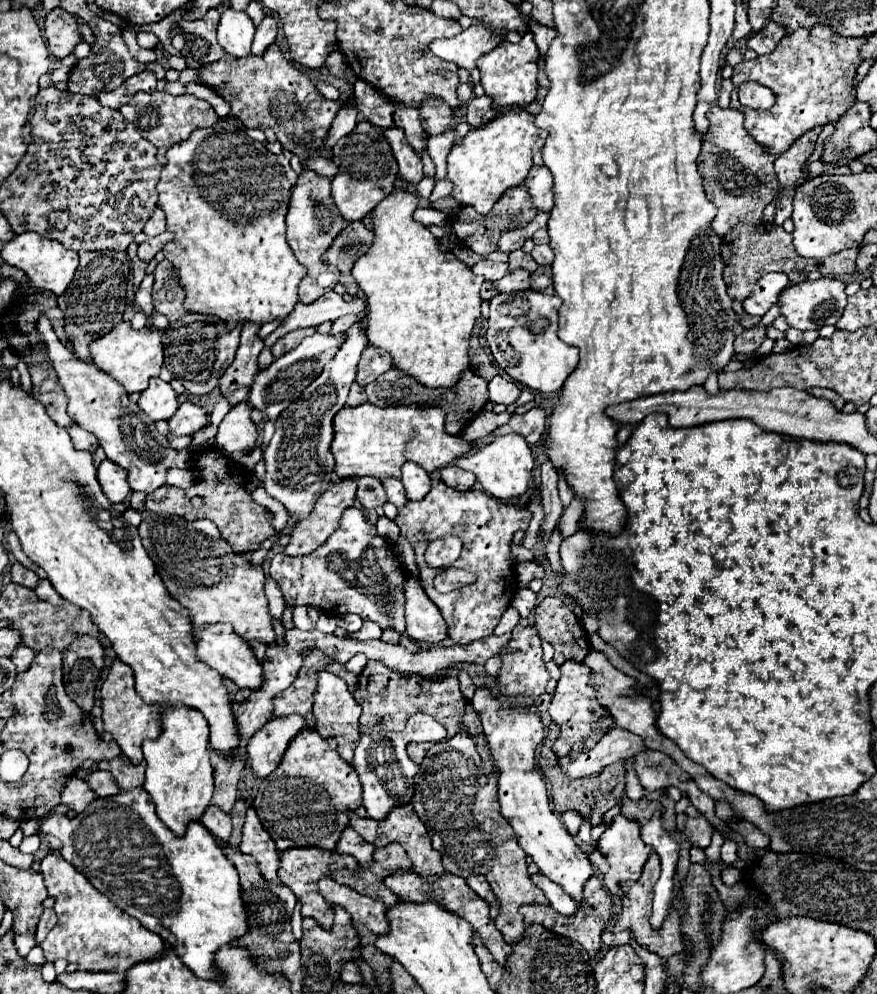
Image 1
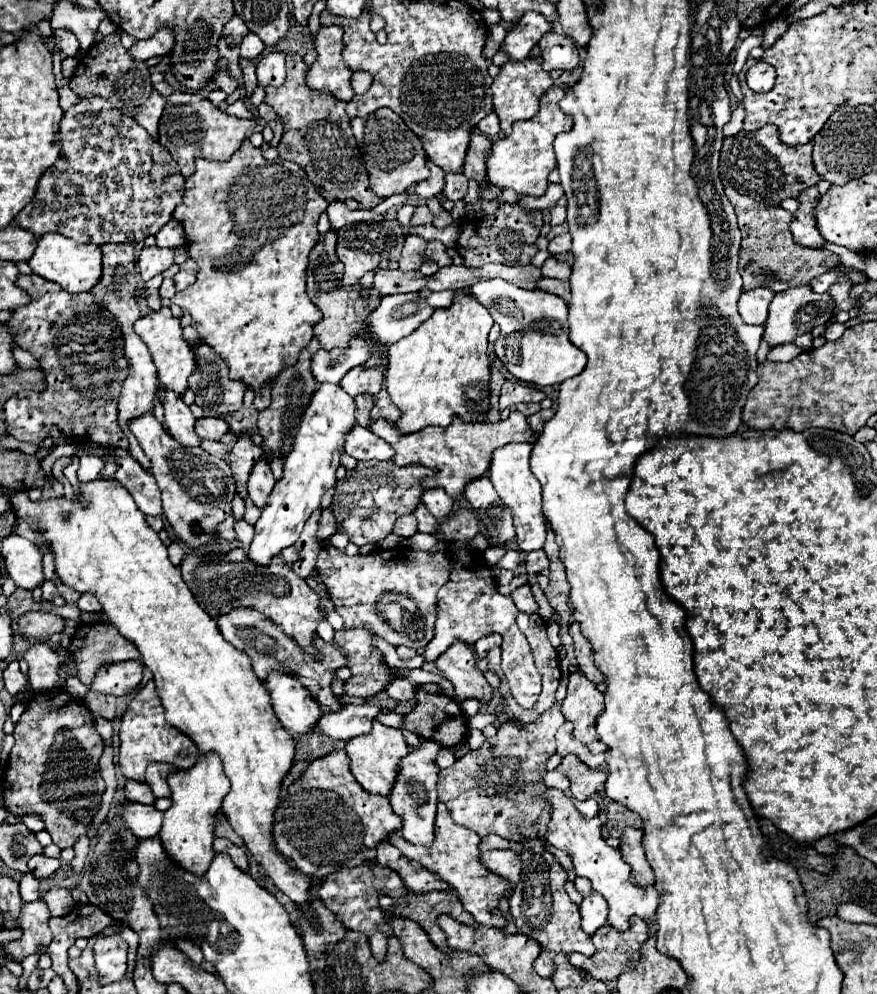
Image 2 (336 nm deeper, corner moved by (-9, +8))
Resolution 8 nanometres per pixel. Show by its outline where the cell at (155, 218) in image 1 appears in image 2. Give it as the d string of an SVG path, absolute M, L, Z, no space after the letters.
M176 219L168 221L156 235L158 247L178 247L178 245L184 245L184 243L186 243L184 229L182 229L182 223L176 221Z

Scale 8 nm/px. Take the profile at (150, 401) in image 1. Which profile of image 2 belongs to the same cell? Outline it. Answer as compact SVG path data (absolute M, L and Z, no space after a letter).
M166 393L164 401L164 421L170 429L170 435L184 447L200 445L200 437L194 433L194 415L190 407L182 401L182 397L176 397L172 393Z

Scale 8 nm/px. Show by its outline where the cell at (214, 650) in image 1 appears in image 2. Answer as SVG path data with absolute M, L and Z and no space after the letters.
M270 671L264 687L272 699L272 709L280 723L294 733L310 733L316 717L320 717L320 709L316 699L292 677L290 673Z

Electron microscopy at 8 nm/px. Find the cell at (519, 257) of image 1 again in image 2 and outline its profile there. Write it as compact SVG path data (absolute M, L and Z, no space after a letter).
M552 255L542 263L540 271L544 277L554 277L554 279L564 279L564 281L570 279L570 267Z

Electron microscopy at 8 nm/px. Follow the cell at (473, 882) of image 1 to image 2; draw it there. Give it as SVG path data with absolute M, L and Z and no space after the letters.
M494 849L494 851L486 851L480 855L480 863L500 875L504 881L508 881L510 887L514 887L520 881L520 871L522 871L522 863L520 857L510 851L510 849Z

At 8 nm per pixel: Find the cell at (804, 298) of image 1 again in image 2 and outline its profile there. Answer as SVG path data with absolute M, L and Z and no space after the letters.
M800 285L800 287L792 287L784 293L776 293L772 303L770 303L770 315L768 321L764 325L764 339L768 341L770 347L774 345L782 345L782 343L790 343L794 341L796 335L808 333L812 331L816 325L824 325L834 317L834 299L828 293L816 293L812 291L810 285Z

